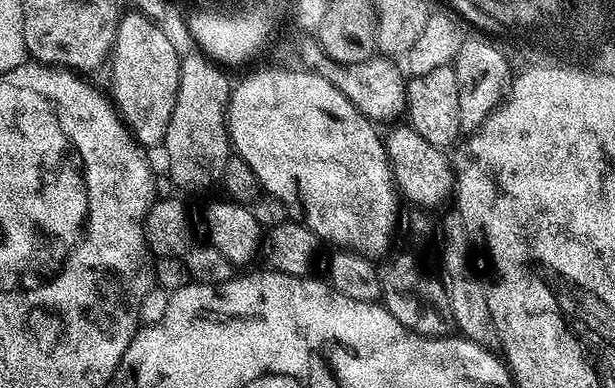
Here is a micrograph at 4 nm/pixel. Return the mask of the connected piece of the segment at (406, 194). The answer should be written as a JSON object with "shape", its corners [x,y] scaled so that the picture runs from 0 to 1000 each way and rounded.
{"shape":[[[642,325],[633,351],[626,351],[628,410],[634,418],[634,433],[641,448],[641,479],[647,485],[652,510],[660,513],[680,539],[701,539],[712,534],[738,497],[738,436],[735,410],[720,381],[701,374],[689,363],[683,343],[676,343],[665,325]]]}

